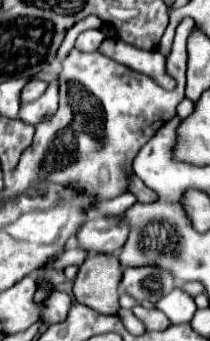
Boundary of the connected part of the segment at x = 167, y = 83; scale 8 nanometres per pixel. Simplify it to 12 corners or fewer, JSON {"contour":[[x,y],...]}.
{"contour":[[106,39],[100,53],[150,75],[164,89],[176,85],[162,53]]}

